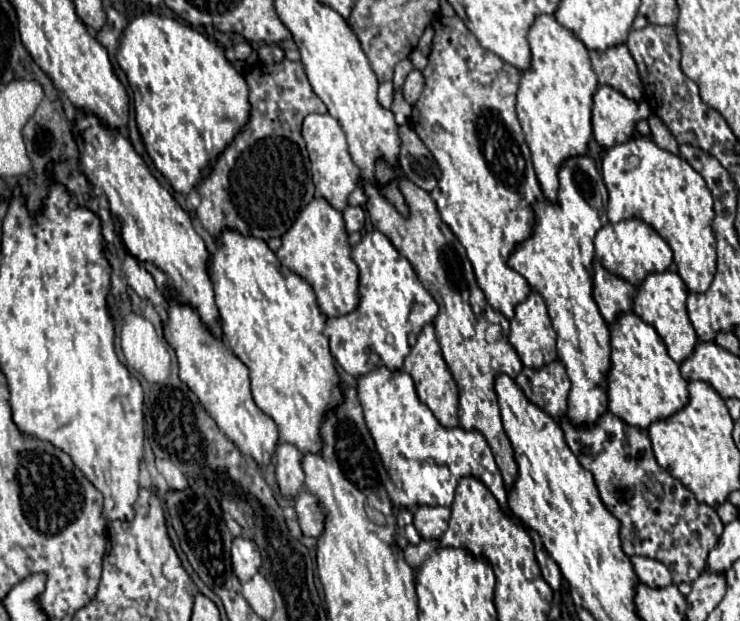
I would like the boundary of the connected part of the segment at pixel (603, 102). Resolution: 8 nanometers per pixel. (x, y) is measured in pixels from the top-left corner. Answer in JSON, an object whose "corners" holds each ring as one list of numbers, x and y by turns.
{"corners":[[598,86,592,108,594,138,602,148,616,146,616,142,628,142,636,132,636,124,650,114,652,112,646,102,640,102,638,110,638,102,628,100,610,86]]}

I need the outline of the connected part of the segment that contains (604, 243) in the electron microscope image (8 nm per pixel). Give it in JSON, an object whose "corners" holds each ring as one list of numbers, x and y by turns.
{"corners":[[638,218,622,220,616,224,606,224,596,234,594,246,596,246,596,260,608,272,630,282,632,286,640,286,640,282,644,282,644,278,648,274,664,272,672,264,672,250,666,244,666,240,662,240,652,226,648,226,646,222,642,222]]}

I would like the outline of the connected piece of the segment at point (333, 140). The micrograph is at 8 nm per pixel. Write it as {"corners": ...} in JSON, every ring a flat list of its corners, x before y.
{"corners":[[310,114,304,118,302,134,304,134,310,162,312,162,312,180,316,186,316,196,328,200,328,204,334,206,338,212,344,212,344,208,348,206,348,196,358,186,360,170,348,154,346,136,338,120,332,118,330,114]]}

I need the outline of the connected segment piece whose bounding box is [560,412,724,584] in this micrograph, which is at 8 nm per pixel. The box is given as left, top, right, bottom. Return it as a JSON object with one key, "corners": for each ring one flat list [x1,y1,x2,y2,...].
{"corners":[[610,412,602,414,596,424,580,428,564,418,560,428,578,462,594,474,604,506,620,520,624,554,654,558,670,570,674,584,692,584,706,570,708,552,724,530,716,510,700,504,656,462,646,430,628,426]]}

